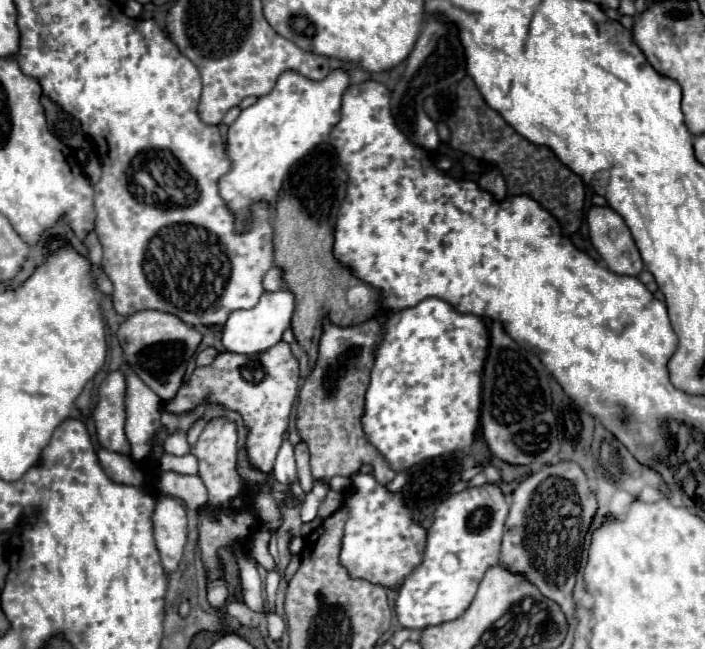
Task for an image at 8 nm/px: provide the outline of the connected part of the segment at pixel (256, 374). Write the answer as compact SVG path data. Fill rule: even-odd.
M278 341L274 347L270 347L270 351L262 351L258 355L236 355L236 353L228 353L228 351L216 355L212 365L194 369L190 381L180 387L178 395L170 403L164 403L164 409L180 415L184 411L194 409L196 405L206 401L206 397L208 397L214 403L222 403L226 409L238 411L244 417L244 423L248 427L246 447L248 447L250 463L256 469L270 473L272 467L274 467L278 447L282 443L282 435L288 429L288 419L290 419L290 411L292 411L296 395L298 395L298 359L292 355L290 345L286 341Z

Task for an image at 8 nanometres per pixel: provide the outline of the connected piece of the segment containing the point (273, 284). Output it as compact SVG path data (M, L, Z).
M270 267L266 273L264 273L264 279L262 279L262 287L266 291L278 291L282 285L284 285L284 279L282 279L282 269L280 267Z

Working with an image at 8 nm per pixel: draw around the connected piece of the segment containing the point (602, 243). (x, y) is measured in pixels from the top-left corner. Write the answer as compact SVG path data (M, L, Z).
M592 207L588 213L590 239L606 261L608 269L618 275L638 277L644 269L638 247L624 219L610 207Z

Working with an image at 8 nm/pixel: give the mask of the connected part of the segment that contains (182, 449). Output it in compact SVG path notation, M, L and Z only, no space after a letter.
M178 431L168 435L168 439L164 441L164 451L170 455L186 455L190 451L190 445L186 441L186 433Z

